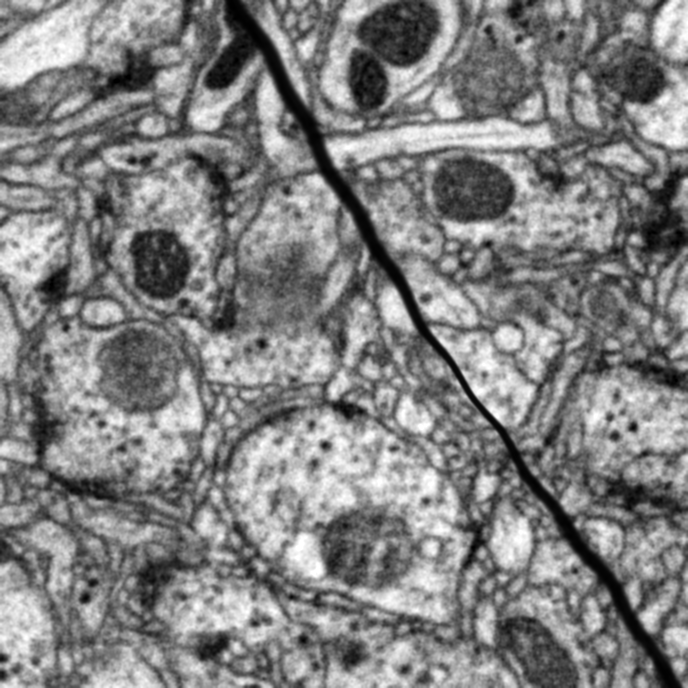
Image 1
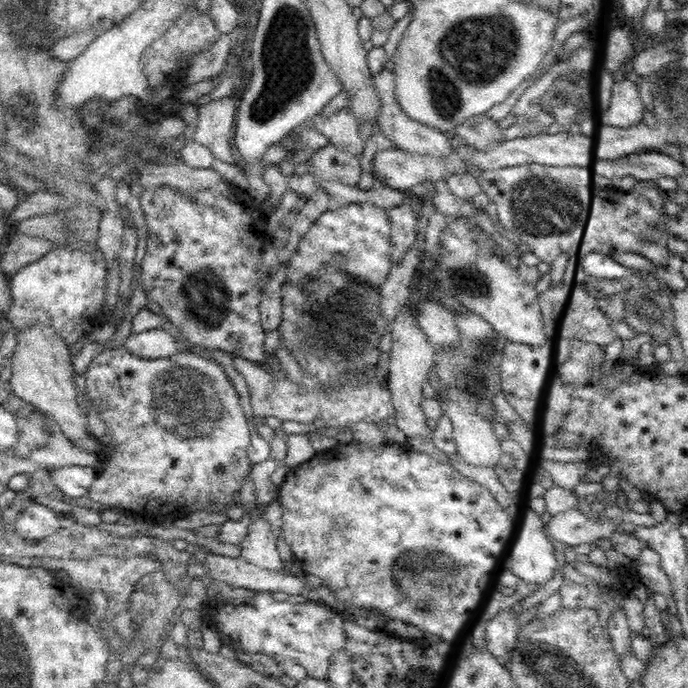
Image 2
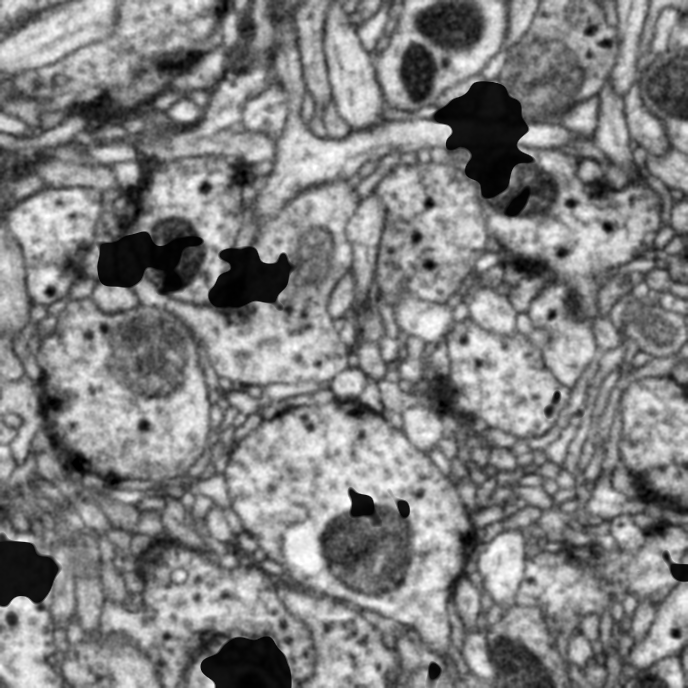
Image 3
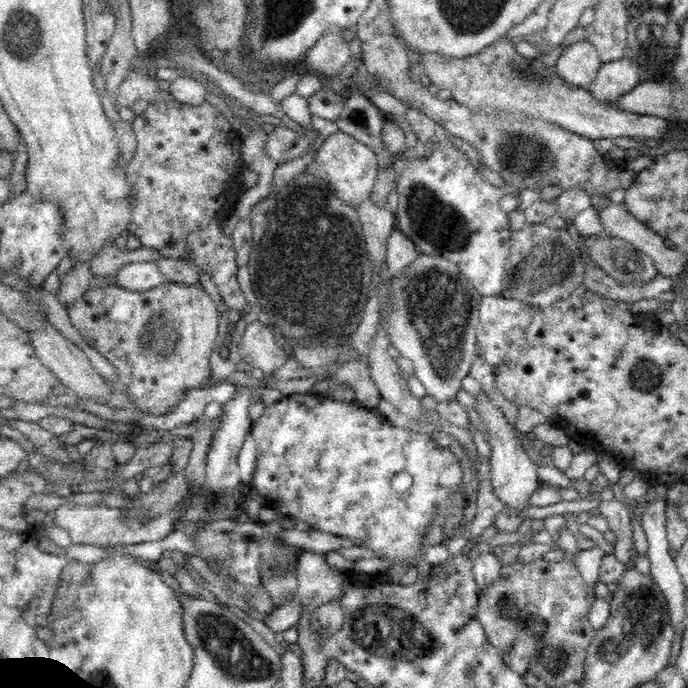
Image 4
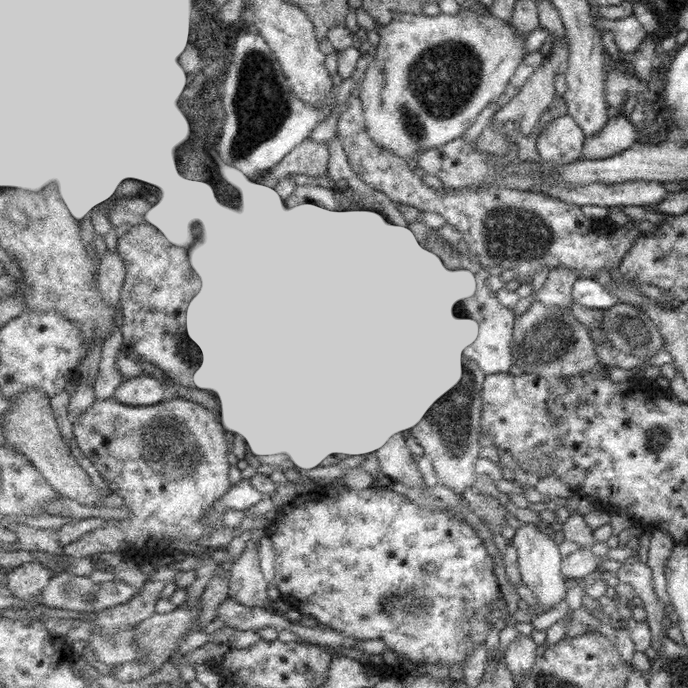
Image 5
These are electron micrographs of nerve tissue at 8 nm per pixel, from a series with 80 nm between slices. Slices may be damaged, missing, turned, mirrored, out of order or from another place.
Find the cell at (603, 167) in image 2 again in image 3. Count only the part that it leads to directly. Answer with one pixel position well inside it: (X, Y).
(675, 169)

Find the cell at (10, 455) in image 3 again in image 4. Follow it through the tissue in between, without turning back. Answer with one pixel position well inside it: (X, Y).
(4, 456)

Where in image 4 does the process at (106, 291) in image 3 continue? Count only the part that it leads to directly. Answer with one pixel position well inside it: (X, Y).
(145, 277)

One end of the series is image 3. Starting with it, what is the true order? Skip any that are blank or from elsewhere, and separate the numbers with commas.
3, 1, 2, 5, 4

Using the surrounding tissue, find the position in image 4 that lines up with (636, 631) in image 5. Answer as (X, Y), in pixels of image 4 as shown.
(605, 564)

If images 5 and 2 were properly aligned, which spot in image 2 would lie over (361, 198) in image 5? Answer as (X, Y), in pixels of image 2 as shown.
(389, 163)

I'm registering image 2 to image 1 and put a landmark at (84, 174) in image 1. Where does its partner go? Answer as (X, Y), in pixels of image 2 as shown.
(130, 204)

